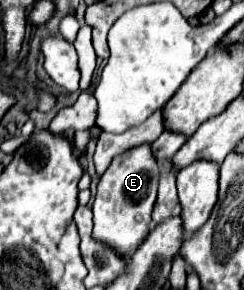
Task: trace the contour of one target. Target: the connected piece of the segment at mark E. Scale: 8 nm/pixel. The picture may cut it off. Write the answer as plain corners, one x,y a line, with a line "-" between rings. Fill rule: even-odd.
142,143
114,157
106,173
100,177
98,193
92,205
94,239
106,241
106,245
118,249
118,253
128,257
148,235
150,213
156,201
158,175
158,161
150,143

